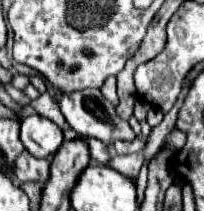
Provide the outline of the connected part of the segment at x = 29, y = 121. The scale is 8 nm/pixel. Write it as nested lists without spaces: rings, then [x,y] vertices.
[[[32,114],[22,120],[20,140],[32,156],[46,158],[48,154],[54,154],[60,148],[60,144],[64,142],[64,136],[62,136],[62,130],[52,120],[40,114]]]

